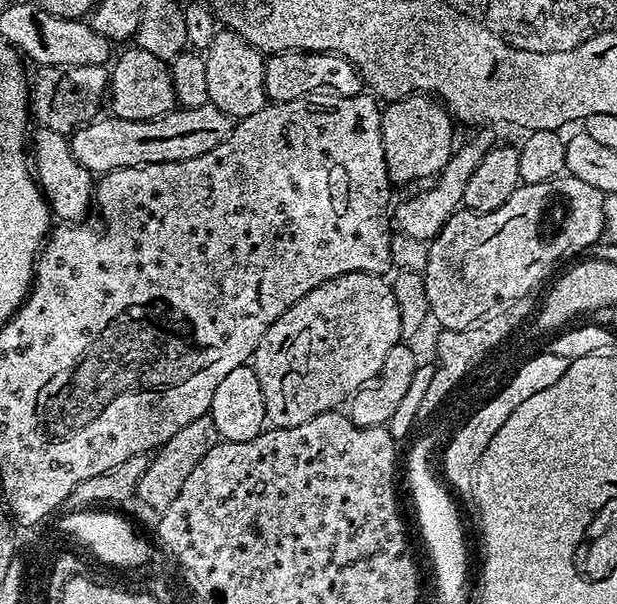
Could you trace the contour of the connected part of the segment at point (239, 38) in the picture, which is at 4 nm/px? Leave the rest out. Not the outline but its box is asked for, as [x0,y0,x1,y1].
[208,25,274,112]

